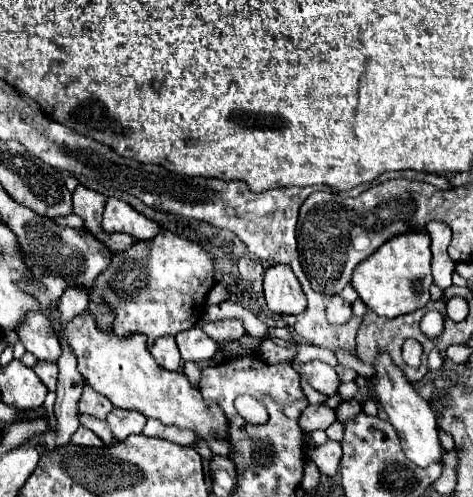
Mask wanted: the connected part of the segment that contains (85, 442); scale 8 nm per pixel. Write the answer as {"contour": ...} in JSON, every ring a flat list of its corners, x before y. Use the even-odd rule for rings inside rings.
{"contour":[[83,426,77,428,77,432,73,434,71,442,77,444,77,446,93,446,93,448,101,448,101,446,103,446,103,442,101,442,91,430,87,430,87,428,83,428]]}

